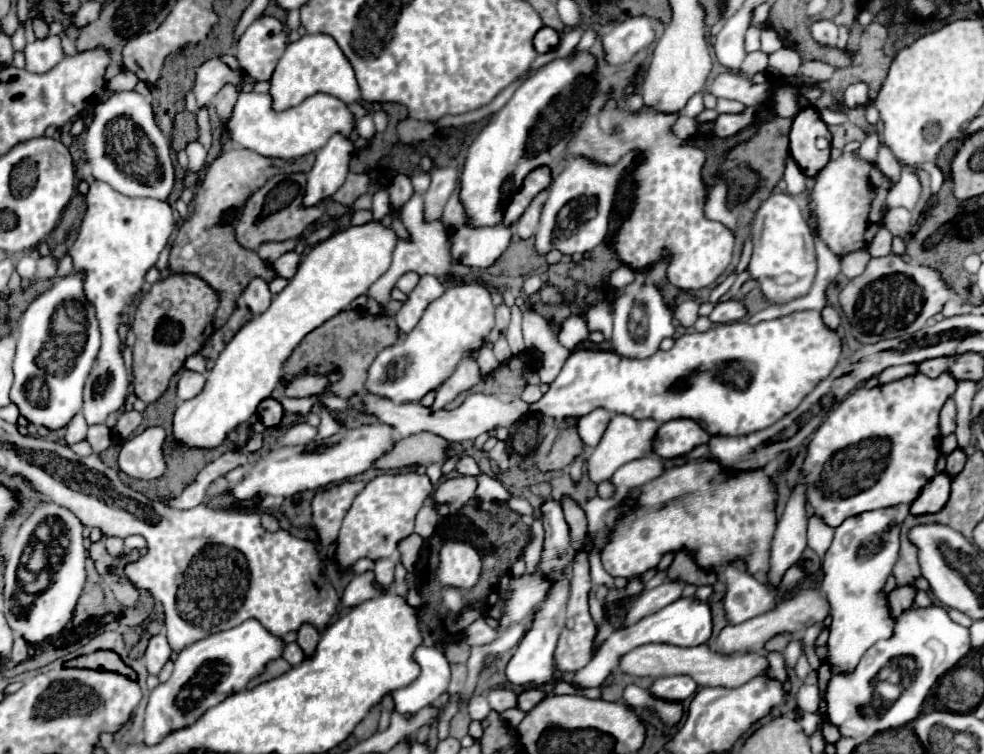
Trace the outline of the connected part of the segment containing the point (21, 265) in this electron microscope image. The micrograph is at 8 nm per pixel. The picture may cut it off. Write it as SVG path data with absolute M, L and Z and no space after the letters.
M24 254L18 262L16 262L16 272L20 274L20 278L32 278L36 274L36 260L28 254Z

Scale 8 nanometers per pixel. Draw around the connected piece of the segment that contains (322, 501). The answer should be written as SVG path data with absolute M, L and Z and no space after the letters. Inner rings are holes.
M346 482L334 486L330 490L318 492L312 500L312 514L314 514L314 528L322 546L330 546L336 538L338 524L342 524L344 514L352 506L356 494L360 494L364 482Z

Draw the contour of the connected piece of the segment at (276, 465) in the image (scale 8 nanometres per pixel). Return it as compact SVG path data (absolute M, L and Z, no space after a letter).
M384 422L376 424L362 424L358 428L342 428L338 434L310 442L304 446L286 446L278 448L274 452L268 452L262 456L252 470L244 476L242 482L238 482L232 488L232 494L236 500L254 500L262 494L272 496L294 496L304 490L316 490L322 486L328 486L332 482L340 482L346 478L352 478L356 474L366 472L372 468L372 464L382 458L382 454L388 454L394 446L394 426L386 426Z

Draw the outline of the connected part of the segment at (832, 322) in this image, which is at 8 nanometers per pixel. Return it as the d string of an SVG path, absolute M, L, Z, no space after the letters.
M826 306L826 308L822 310L822 322L824 322L824 326L828 326L830 330L836 330L838 324L840 324L840 316L838 316L838 312L836 312L832 306Z

